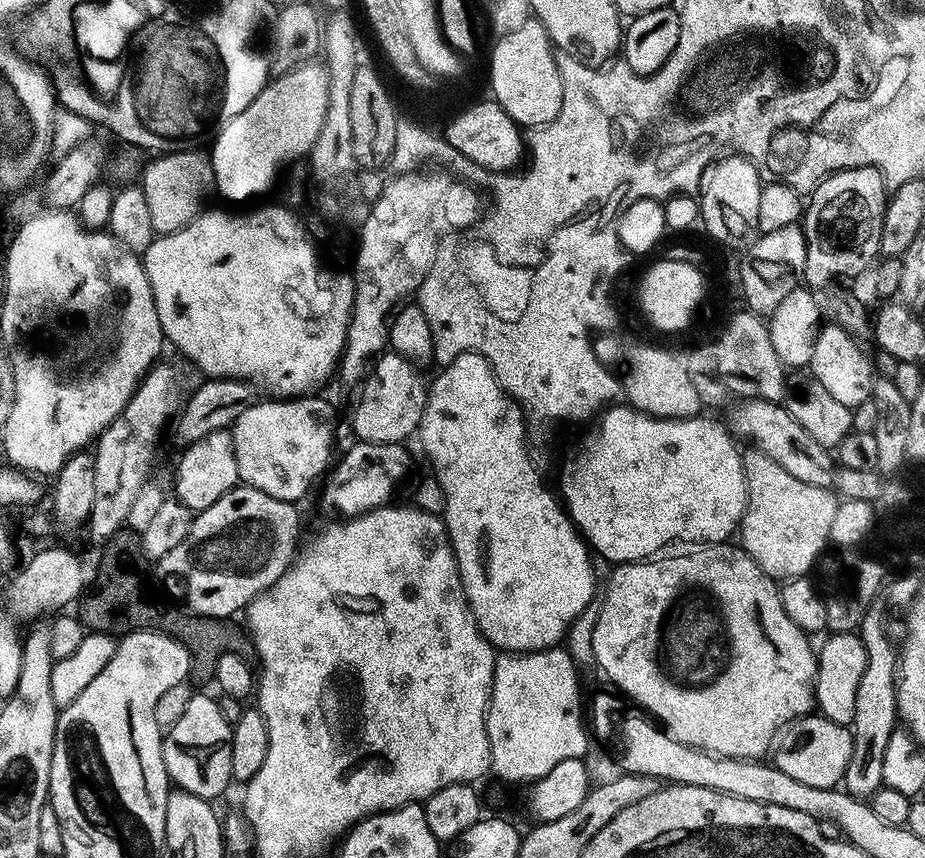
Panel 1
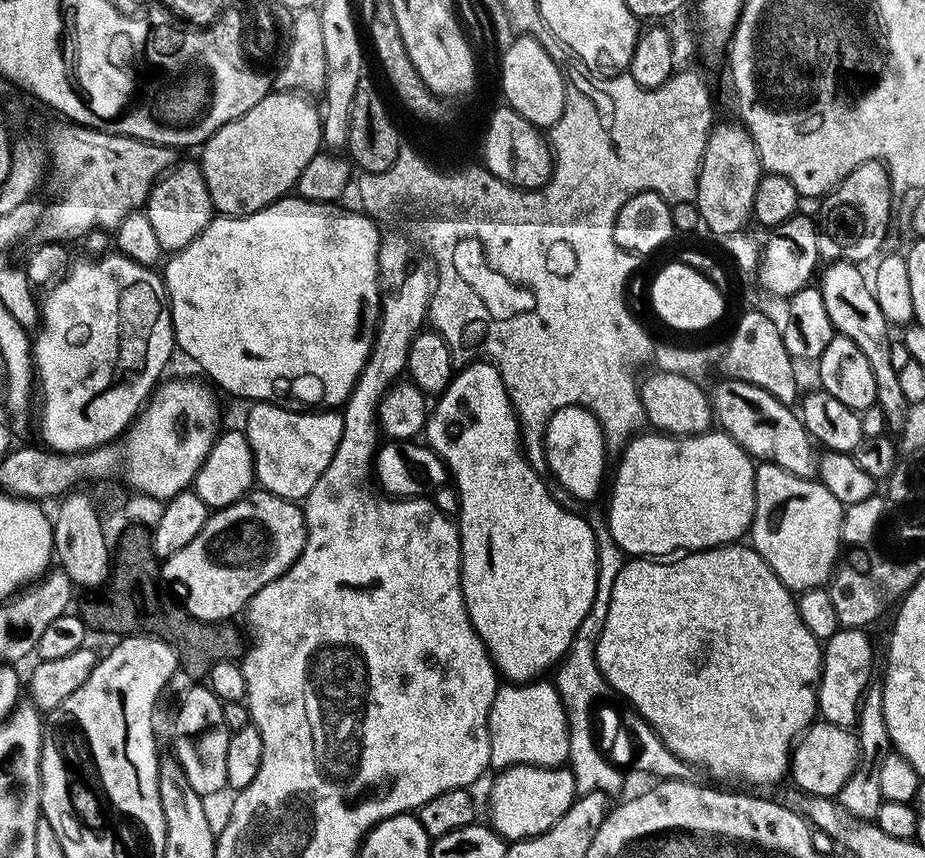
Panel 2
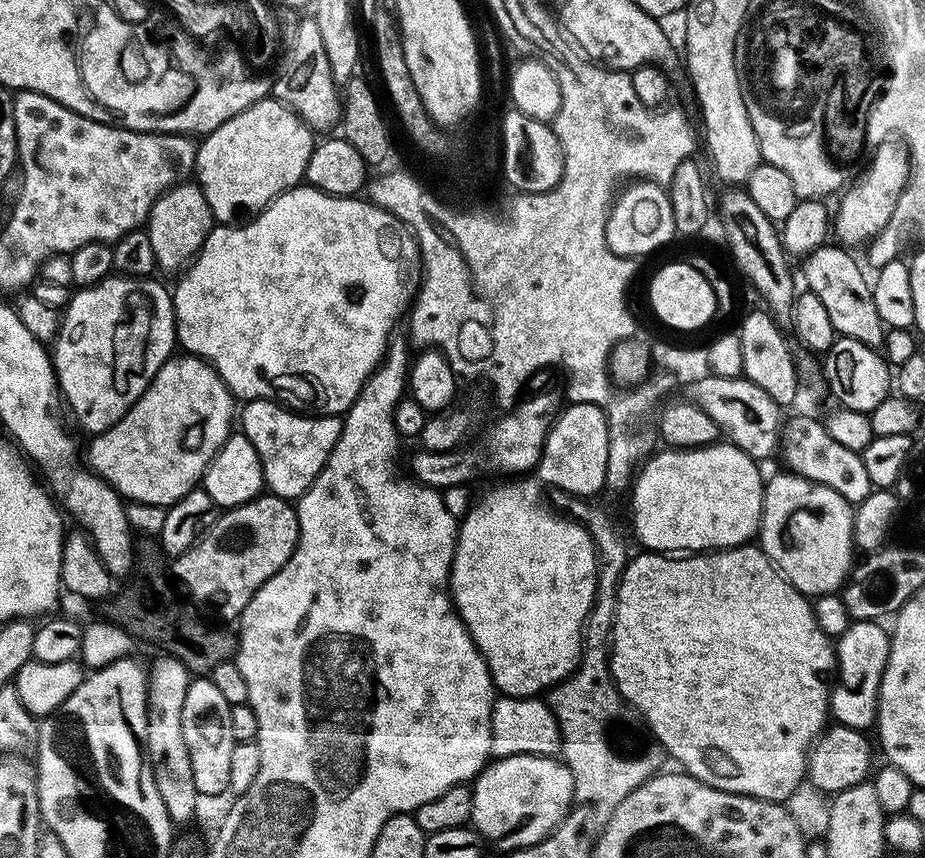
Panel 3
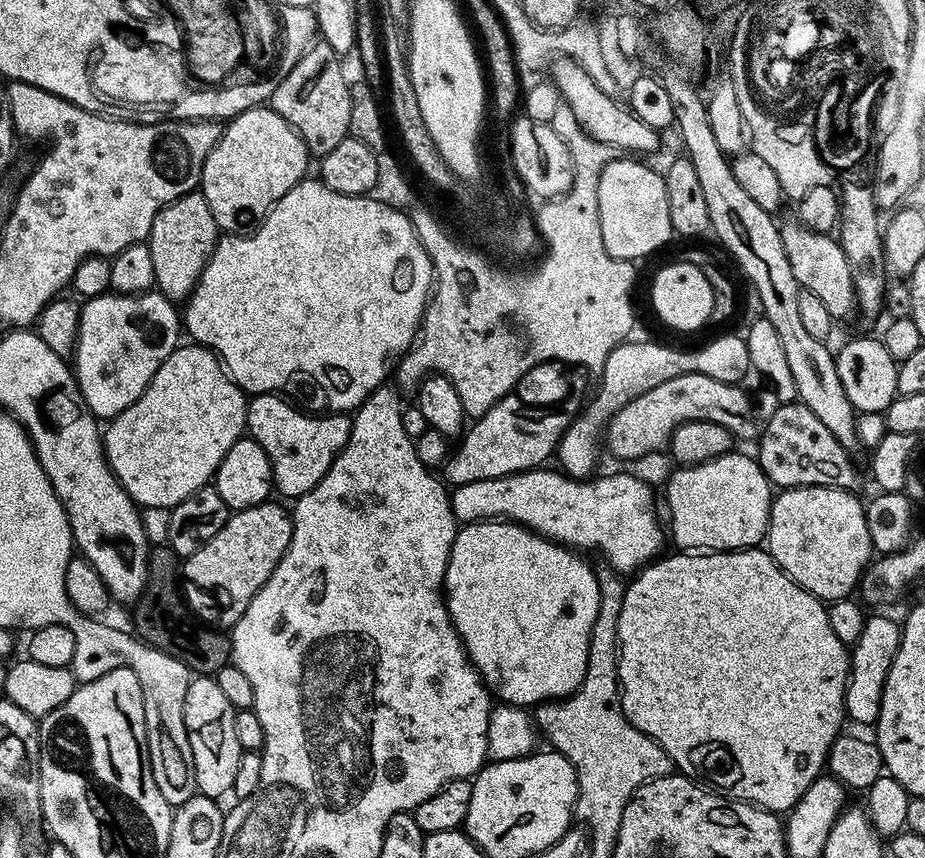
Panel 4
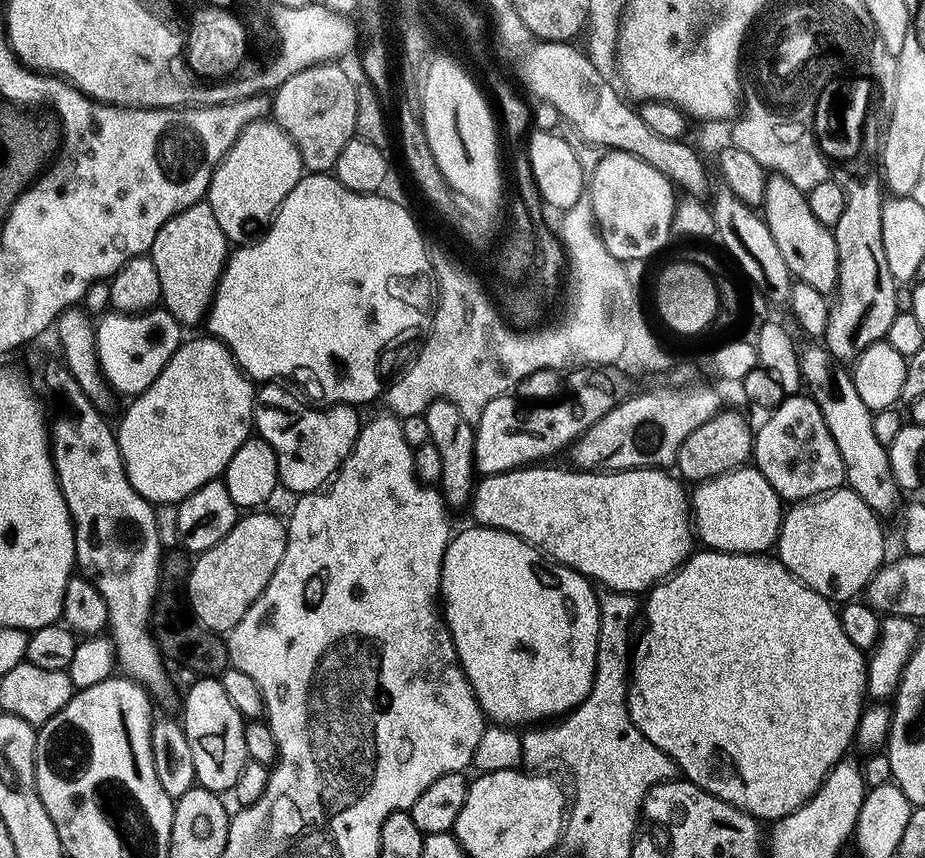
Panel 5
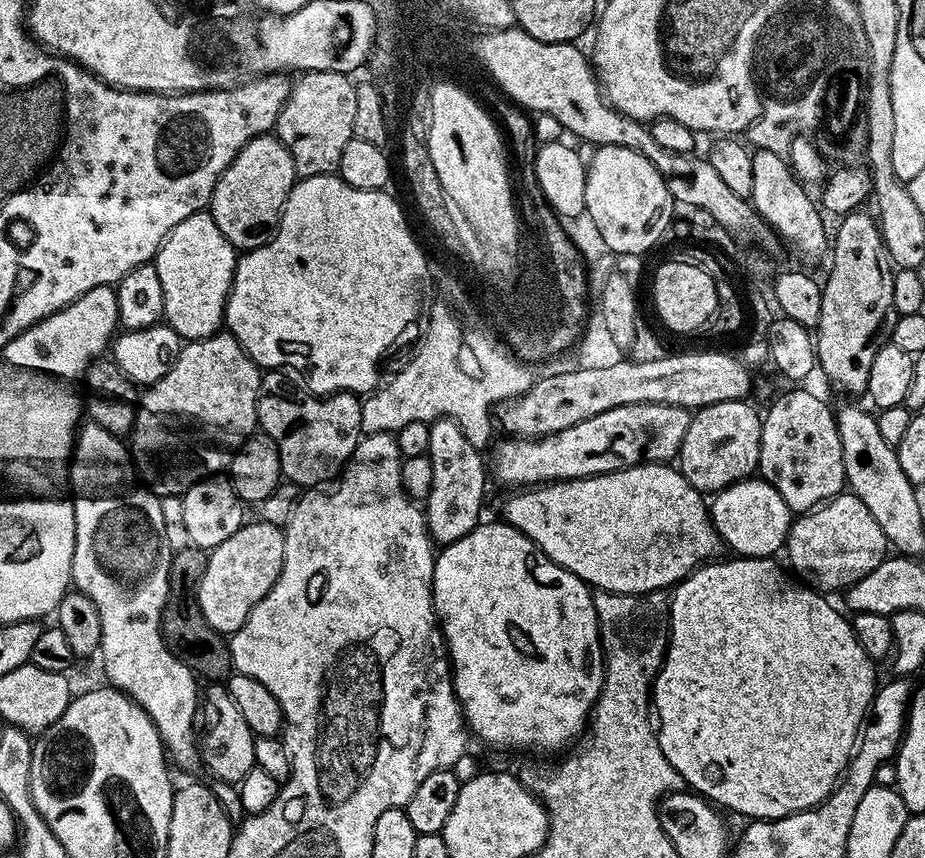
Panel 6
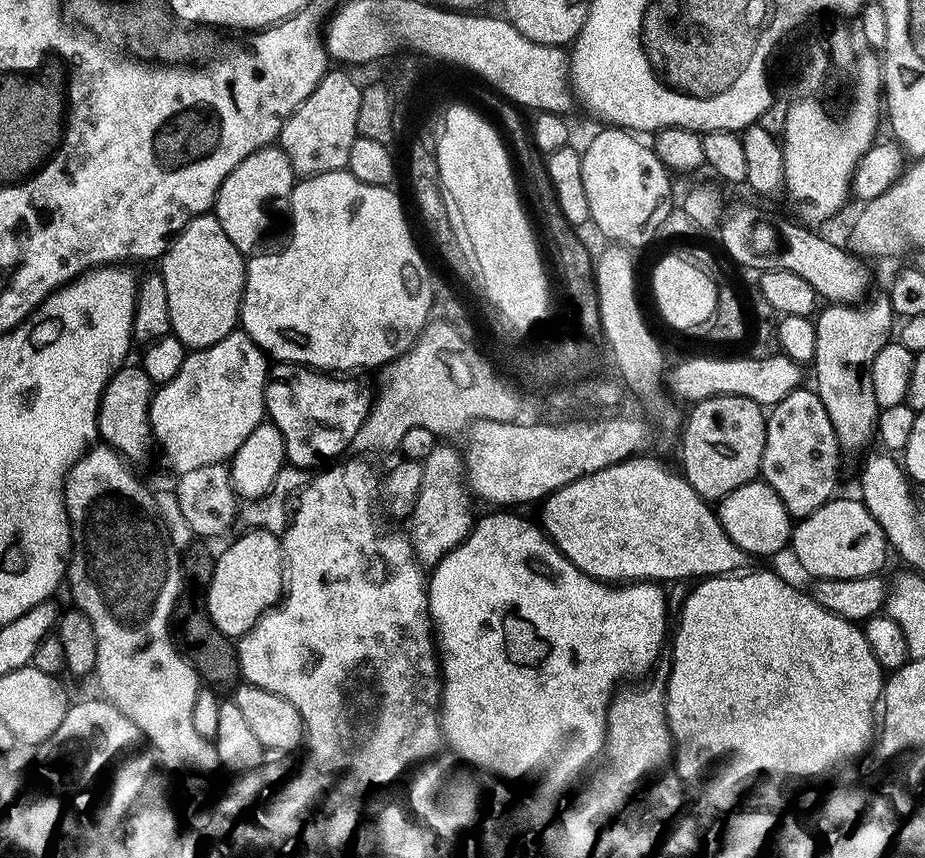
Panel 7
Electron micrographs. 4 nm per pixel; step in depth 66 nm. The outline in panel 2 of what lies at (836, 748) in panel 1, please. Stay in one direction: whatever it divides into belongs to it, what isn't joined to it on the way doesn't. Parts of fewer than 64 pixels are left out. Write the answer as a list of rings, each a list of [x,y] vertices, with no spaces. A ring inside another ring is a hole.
[[[820,718],[799,733],[795,744],[790,752],[790,780],[808,796],[836,798],[859,764],[857,733],[853,729],[834,726],[828,720]]]

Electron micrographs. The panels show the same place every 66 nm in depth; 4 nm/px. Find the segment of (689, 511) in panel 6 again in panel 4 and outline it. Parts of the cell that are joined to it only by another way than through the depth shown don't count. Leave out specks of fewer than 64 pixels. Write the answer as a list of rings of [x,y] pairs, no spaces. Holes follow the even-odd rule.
[[[537,466],[526,472],[512,472],[508,476],[455,485],[450,492],[454,518],[461,525],[486,520],[520,524],[523,528],[537,532],[539,536],[545,536],[547,540],[563,544],[565,548],[583,550],[585,553],[600,552],[600,560],[619,574],[635,573],[661,555],[660,547],[664,540],[666,544],[666,528],[660,525],[656,517],[656,500],[646,481],[627,476],[624,472],[617,476],[600,476],[596,481],[592,478],[573,479],[563,471],[551,472],[549,468]]]

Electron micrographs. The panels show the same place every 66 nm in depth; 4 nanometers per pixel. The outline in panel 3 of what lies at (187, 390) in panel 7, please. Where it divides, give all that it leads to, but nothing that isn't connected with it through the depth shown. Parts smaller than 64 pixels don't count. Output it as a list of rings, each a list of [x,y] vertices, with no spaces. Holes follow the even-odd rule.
[[[173,355],[154,374],[144,393],[130,406],[128,413],[114,426],[93,435],[88,444],[86,464],[105,480],[125,501],[146,503],[167,509],[203,481],[214,454],[234,432],[234,397],[215,368],[198,356]]]

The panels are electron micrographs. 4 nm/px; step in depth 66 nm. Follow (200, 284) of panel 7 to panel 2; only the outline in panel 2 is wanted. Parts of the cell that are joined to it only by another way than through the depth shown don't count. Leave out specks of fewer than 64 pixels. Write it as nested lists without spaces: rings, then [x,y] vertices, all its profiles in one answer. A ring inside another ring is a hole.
[[[195,159],[173,163],[148,191],[146,211],[150,226],[154,226],[154,234],[165,253],[180,252],[187,244],[194,242],[194,238],[206,230],[214,215],[212,199],[199,163]]]

